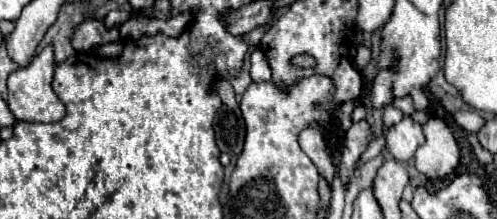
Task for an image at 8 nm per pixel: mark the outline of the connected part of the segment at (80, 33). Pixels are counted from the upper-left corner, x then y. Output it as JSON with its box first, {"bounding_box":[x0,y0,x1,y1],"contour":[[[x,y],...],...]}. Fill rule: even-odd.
{"bounding_box":[71,19,119,53],"contour":[[[87,19],[73,33],[71,45],[77,51],[87,51],[89,53],[89,51],[93,51],[99,45],[115,43],[117,39],[119,39],[119,29],[117,27],[105,29],[105,25],[99,19]]]}

